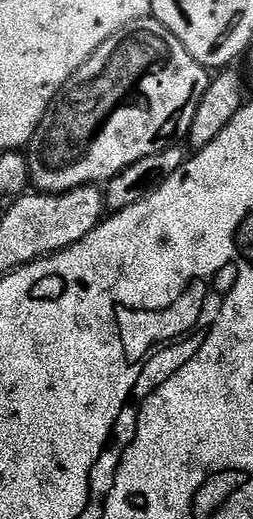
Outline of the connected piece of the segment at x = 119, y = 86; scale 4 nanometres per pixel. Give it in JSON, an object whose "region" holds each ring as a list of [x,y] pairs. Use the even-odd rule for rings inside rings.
{"region":[[[142,18],[121,28],[121,32],[109,36],[63,85],[62,92],[51,103],[42,124],[27,143],[25,157],[30,185],[44,194],[64,194],[73,188],[106,184],[129,168],[129,164],[137,164],[137,160],[145,160],[145,156],[176,145],[189,132],[208,81],[208,67],[193,60],[193,56],[185,52],[185,44],[155,18]]]}

